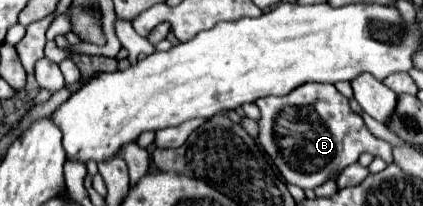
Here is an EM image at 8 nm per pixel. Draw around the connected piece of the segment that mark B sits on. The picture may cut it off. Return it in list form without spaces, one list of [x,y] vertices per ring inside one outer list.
[[[301,84],[285,96],[269,96],[257,100],[261,110],[259,118],[259,144],[279,168],[289,184],[303,190],[315,190],[327,180],[335,180],[343,168],[355,164],[363,152],[393,162],[391,144],[375,138],[363,118],[355,114],[349,100],[333,84]]]

